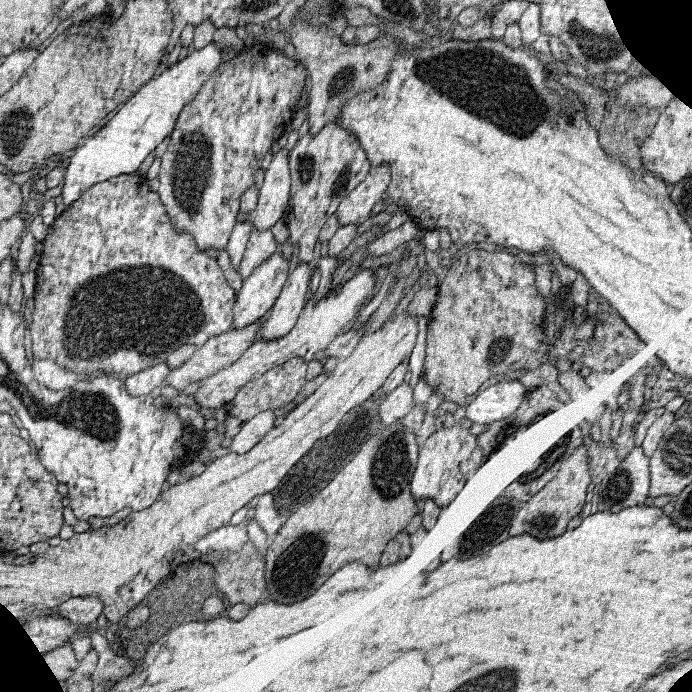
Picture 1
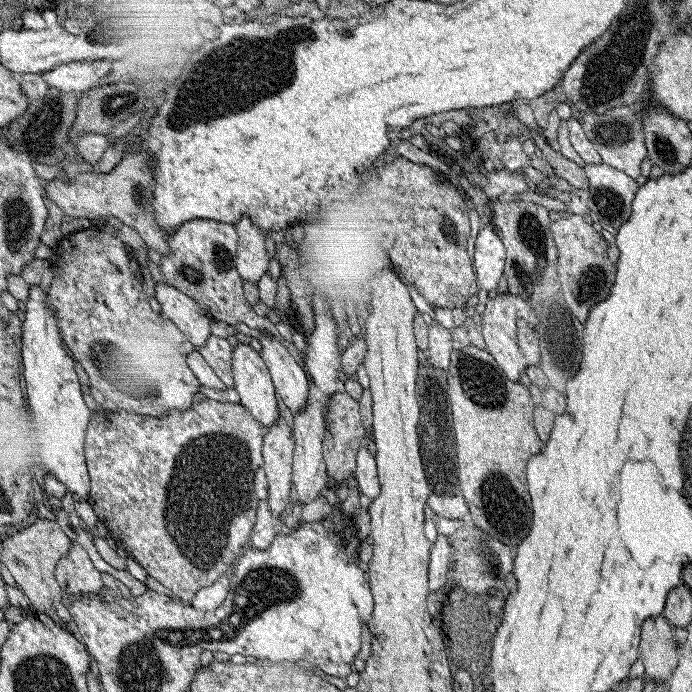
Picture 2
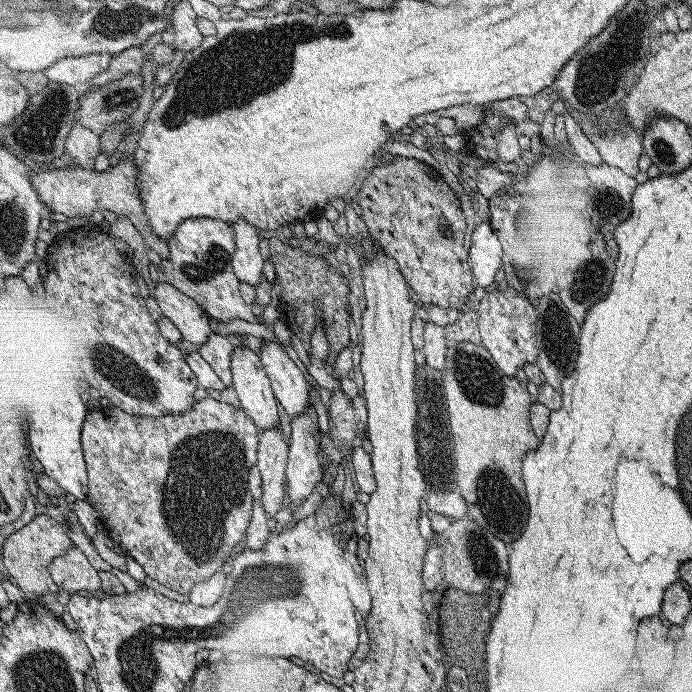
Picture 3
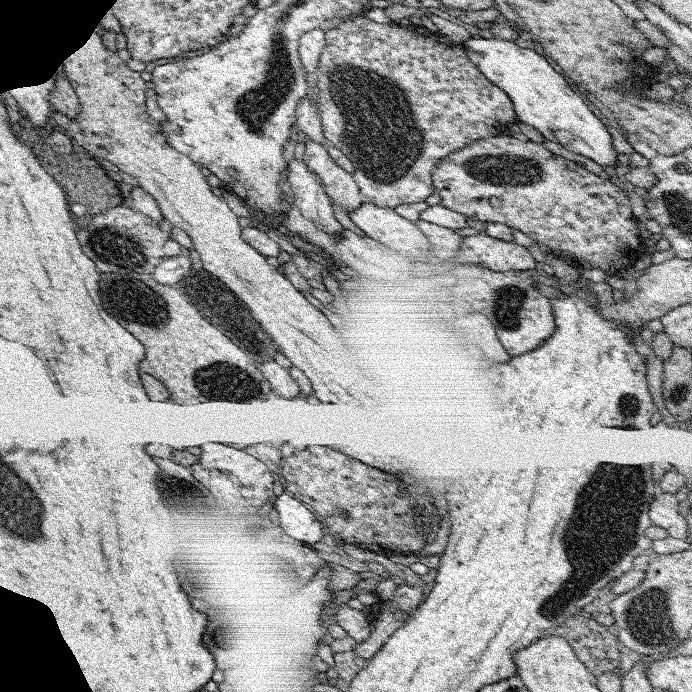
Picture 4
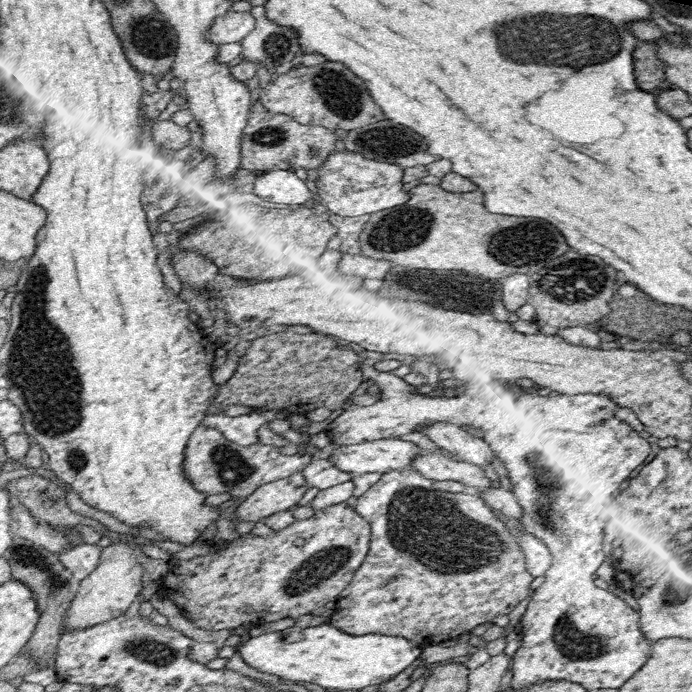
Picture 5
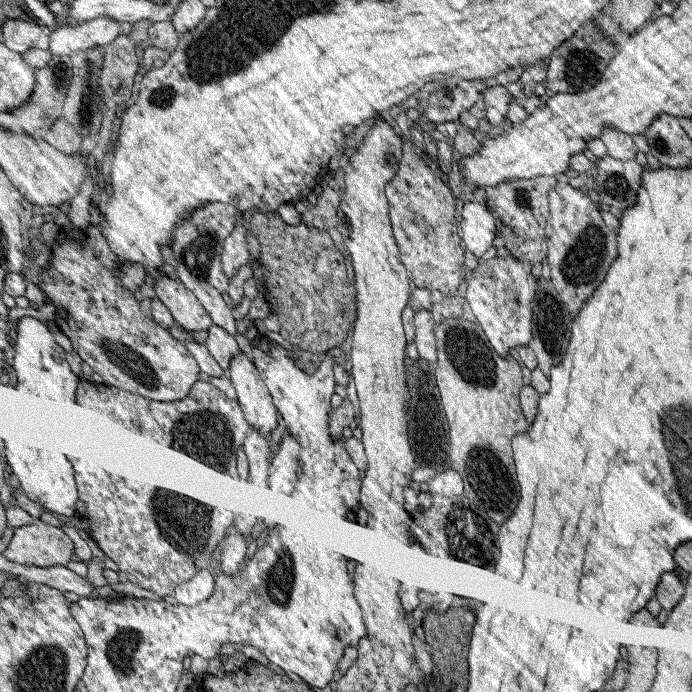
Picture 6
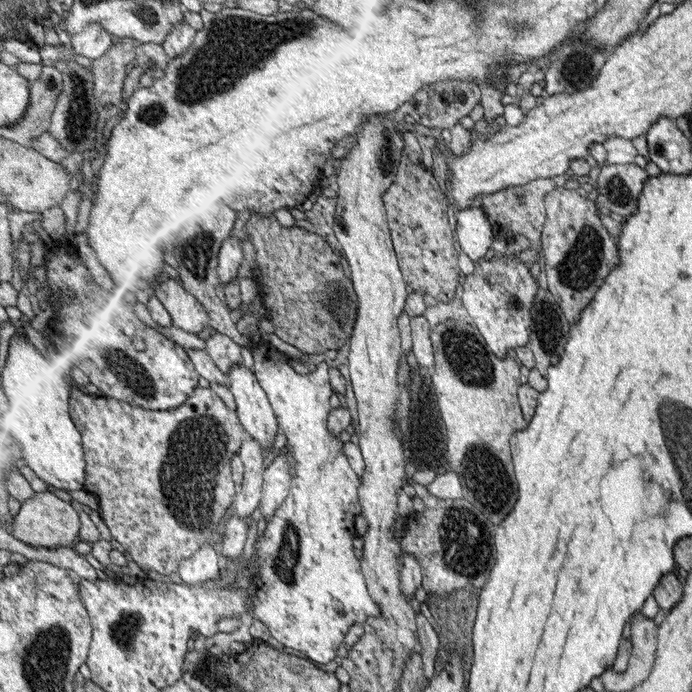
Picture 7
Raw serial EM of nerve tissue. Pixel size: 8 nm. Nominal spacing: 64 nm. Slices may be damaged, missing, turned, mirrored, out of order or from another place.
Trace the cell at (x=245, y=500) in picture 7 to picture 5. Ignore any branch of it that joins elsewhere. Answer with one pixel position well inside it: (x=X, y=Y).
(x=438, y=465)

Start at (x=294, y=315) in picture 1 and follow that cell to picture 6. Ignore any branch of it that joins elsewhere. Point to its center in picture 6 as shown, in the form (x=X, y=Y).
(x=295, y=600)

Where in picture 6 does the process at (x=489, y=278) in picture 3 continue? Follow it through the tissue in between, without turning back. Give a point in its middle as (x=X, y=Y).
(x=479, y=229)

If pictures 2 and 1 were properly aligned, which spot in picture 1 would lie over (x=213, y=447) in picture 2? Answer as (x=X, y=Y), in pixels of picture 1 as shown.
(x=179, y=289)

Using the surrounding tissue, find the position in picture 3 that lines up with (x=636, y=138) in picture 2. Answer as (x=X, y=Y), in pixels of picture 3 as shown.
(x=636, y=138)

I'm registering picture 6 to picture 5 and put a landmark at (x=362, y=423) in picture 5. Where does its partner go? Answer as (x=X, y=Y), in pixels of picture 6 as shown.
(x=282, y=368)

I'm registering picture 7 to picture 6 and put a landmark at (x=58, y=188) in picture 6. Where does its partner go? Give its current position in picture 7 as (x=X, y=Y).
(x=53, y=197)

